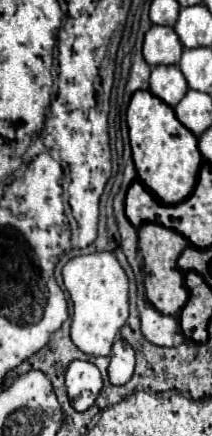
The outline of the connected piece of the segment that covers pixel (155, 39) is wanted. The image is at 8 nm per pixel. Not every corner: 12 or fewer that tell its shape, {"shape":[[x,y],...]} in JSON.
{"shape":[[171,26],[145,34],[147,64],[177,64],[183,46]]}

